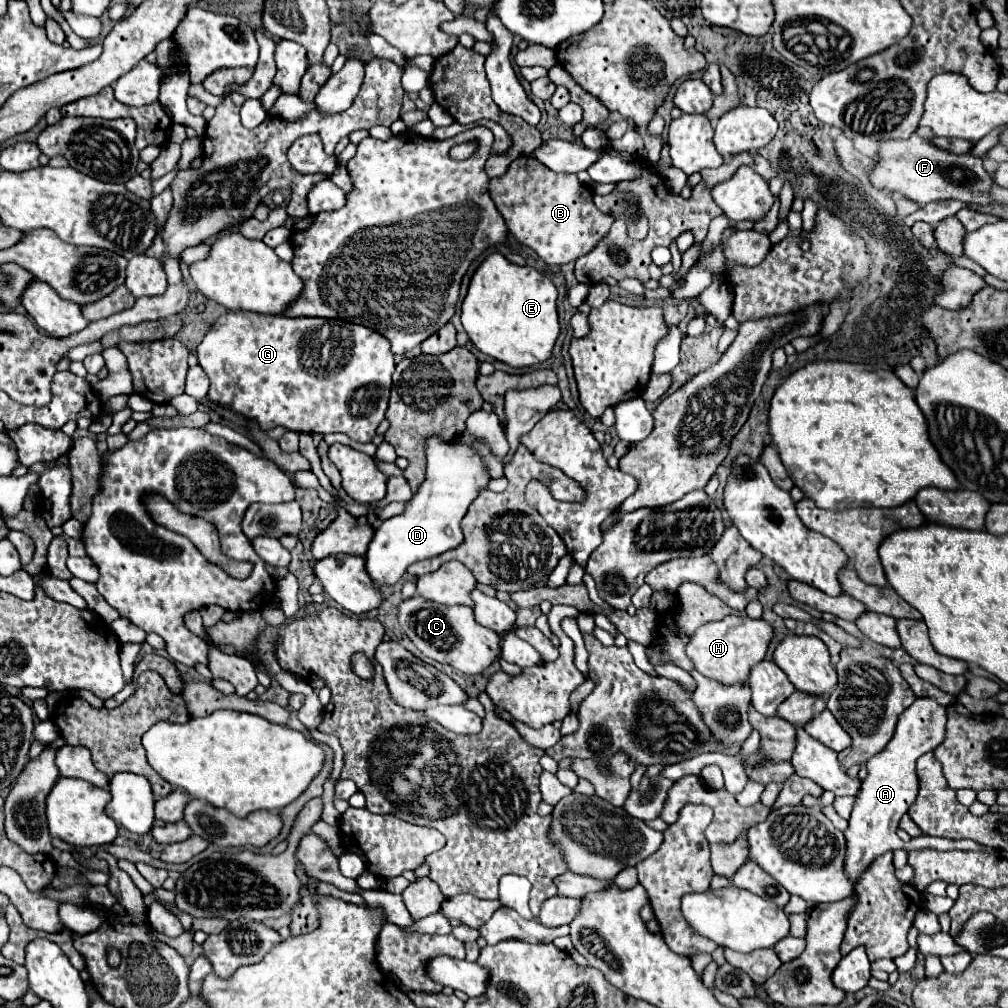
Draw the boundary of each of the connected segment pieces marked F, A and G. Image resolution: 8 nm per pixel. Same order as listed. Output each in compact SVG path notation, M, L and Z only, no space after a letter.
M916 133L906 141L882 141L878 161L870 173L872 185L888 189L892 193L902 193L904 197L916 201L924 207L930 201L958 199L966 205L1000 205L990 197L992 177L986 173L982 159L974 155L954 155L936 149L928 139Z
M918 697L900 717L896 725L896 733L892 741L874 755L866 767L868 777L864 779L852 815L850 825L844 831L846 837L846 857L844 857L844 873L856 887L860 875L886 851L904 849L906 851L934 847L922 847L920 843L910 845L896 835L896 827L900 817L910 809L918 795L918 775L916 775L916 759L928 751L934 751L946 735L946 707L942 707L934 697Z
M228 311L218 317L198 345L198 363L210 379L208 399L228 405L232 411L256 419L264 431L286 427L296 433L344 433L354 441L368 443L376 435L378 423L384 419L392 373L396 369L390 343L380 333L346 323L342 319L318 317L284 317Z

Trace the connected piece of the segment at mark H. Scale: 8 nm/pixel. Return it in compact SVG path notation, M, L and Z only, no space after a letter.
M728 615L720 621L702 625L686 645L686 655L694 663L696 671L700 671L704 677L710 677L722 685L736 685L744 683L750 669L764 659L770 639L772 627L766 621Z

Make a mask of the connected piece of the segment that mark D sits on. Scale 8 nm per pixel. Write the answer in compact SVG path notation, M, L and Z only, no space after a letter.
M432 437L426 441L426 461L426 479L418 493L408 501L406 511L382 521L368 545L366 571L376 585L394 585L412 563L436 557L460 545L460 521L468 505L476 499L476 493L488 483L486 467L466 445L454 445Z

